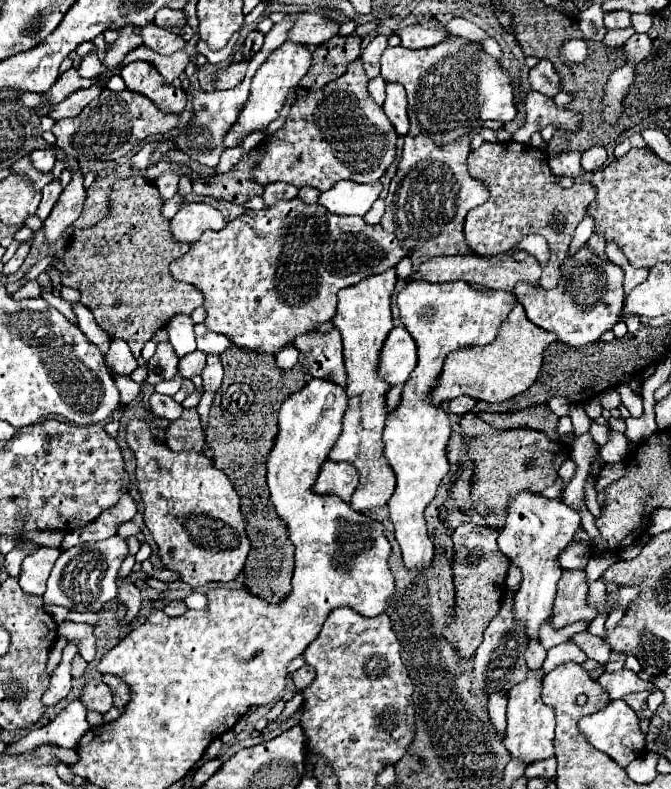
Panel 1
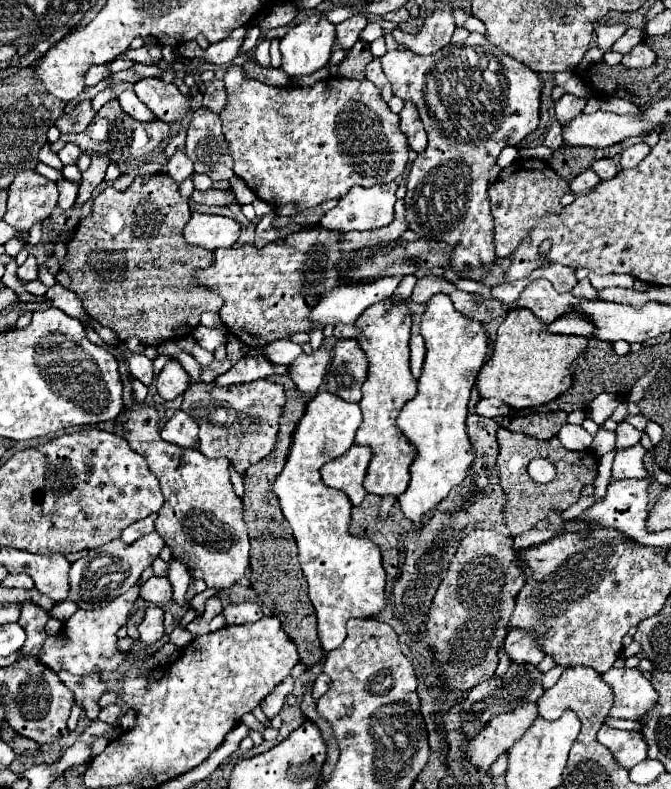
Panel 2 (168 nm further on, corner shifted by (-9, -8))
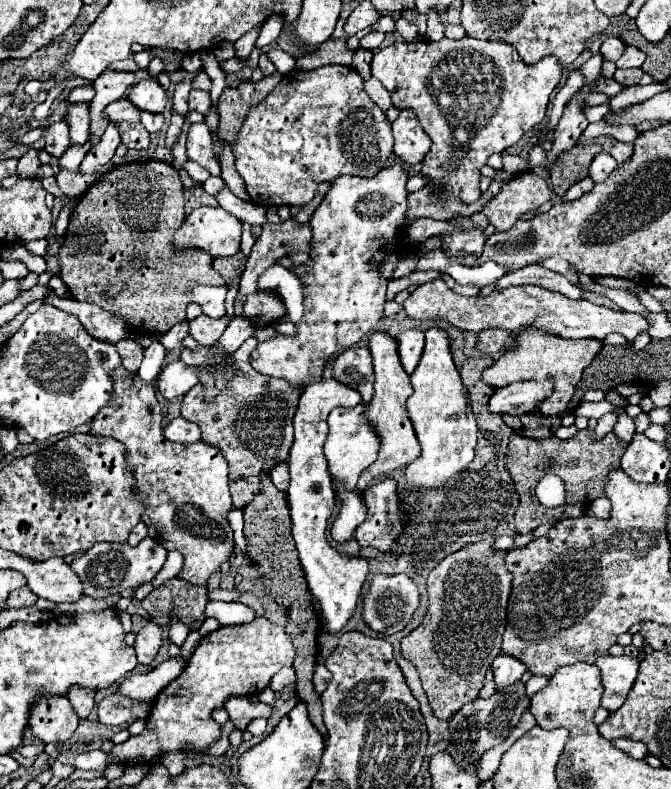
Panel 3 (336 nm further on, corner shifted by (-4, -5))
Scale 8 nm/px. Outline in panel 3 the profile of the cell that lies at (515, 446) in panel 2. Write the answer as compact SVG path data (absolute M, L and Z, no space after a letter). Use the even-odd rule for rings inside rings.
M578 431L576 437L562 441L558 437L550 437L550 439L526 439L520 435L512 435L510 439L510 453L508 453L508 471L512 473L512 479L516 481L516 491L520 495L520 505L516 509L516 529L520 533L530 533L536 527L544 525L544 523L556 523L566 519L562 507L556 509L546 509L534 489L538 485L538 481L542 479L544 473L554 473L558 477L562 477L562 481L566 483L566 505L574 505L574 503L586 503L586 507L598 499L604 497L604 487L608 483L608 473L614 467L620 467L620 457L624 455L624 449L628 445L620 443L618 437L614 433L608 433L602 441L594 439L594 431ZM542 461L552 461L548 471L538 471L536 465Z

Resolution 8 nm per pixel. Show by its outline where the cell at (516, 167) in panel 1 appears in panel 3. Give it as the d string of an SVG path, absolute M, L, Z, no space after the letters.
M524 171L514 175L514 179L484 207L482 213L486 213L498 231L510 229L522 213L538 209L542 203L548 203L552 195L554 193L544 179L532 171Z

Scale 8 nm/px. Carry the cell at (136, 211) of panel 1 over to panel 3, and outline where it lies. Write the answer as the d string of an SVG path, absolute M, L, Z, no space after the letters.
M134 161L104 173L76 203L64 243L58 253L60 279L72 297L86 297L102 309L126 317L136 333L168 331L186 319L188 289L192 285L222 285L222 277L212 267L212 257L200 249L174 253L172 237L184 221L184 187L178 171L166 161Z

